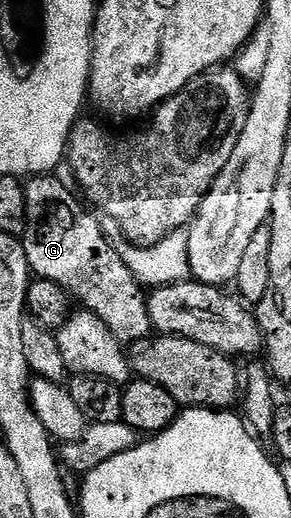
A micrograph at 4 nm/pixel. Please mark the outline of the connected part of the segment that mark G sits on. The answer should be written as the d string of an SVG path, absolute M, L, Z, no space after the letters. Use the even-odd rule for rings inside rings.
M47 175L32 176L28 180L32 181L23 185L23 198L27 200L27 222L21 234L21 248L28 270L36 278L59 285L75 301L79 300L79 305L95 313L114 338L119 333L139 333L139 329L152 329L146 296L141 295L142 288L123 261L122 254L103 238L102 231L95 226L94 221L71 202L70 193L55 178L43 176Z

